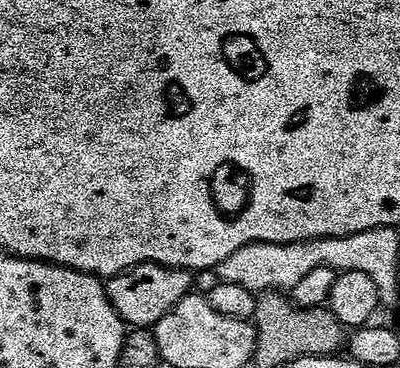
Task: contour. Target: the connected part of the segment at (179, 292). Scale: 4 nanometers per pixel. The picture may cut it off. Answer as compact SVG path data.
M149 261L143 265L132 267L120 275L109 278L105 282L106 294L127 326L134 329L153 330L155 325L176 307L185 297L191 296L195 274L189 269L169 269L166 265L158 265Z

